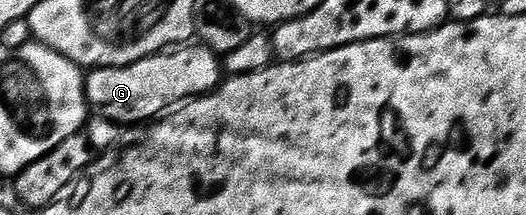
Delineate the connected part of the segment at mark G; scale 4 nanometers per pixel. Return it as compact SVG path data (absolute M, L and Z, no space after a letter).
M189 43L136 61L133 65L125 65L122 69L92 70L85 79L85 97L96 116L116 121L122 127L140 126L160 118L168 110L165 109L168 105L177 107L194 97L212 93L222 80L222 58L200 43Z

